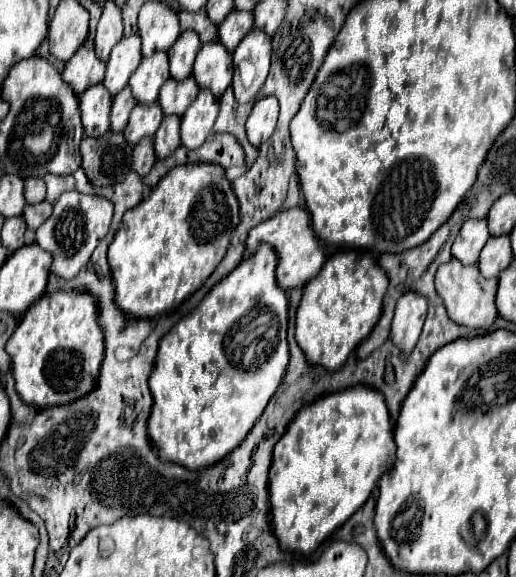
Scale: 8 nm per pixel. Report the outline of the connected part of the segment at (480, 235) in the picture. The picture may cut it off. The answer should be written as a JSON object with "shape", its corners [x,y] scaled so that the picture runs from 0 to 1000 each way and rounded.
{"shape":[[[940,378],[901,381],[878,419],[878,447],[886,447],[897,458],[924,458],[932,430],[948,416],[948,409],[952,406],[948,406]]]}

